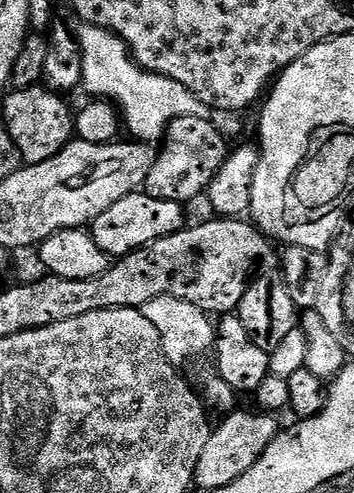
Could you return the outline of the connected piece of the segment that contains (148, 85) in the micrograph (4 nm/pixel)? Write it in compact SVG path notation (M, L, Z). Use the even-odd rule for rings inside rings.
M79 24L74 27L75 36L79 39L79 47L81 48L81 60L83 61L83 85L82 89L84 91L88 90L91 93L91 96L94 96L99 100L110 99L112 103L117 107L118 113L121 115L122 125L125 127L125 130L128 130L130 137L132 139L138 140L140 142L145 142L148 144L155 144L162 139L163 135L167 132L167 125L173 120L177 120L181 116L201 116L202 118L211 118L213 111L211 107L207 106L201 100L197 100L193 96L193 92L189 92L189 88L185 88L185 84L177 84L177 80L169 80L165 76L160 74L150 74L149 71L141 69L138 64L131 58L131 52L127 49L127 45L122 42L121 39L112 32L112 30L106 30L105 28L97 28L96 26L88 26L86 24Z

